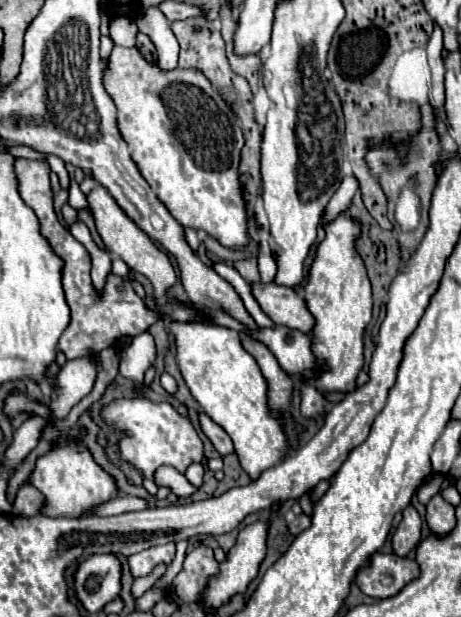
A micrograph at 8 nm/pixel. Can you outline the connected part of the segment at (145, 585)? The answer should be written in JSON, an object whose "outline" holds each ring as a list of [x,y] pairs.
{"outline":[[[160,564],[160,566],[154,568],[153,572],[151,572],[148,576],[136,579],[131,588],[132,596],[134,598],[141,597],[159,578],[162,577],[162,575],[166,572],[166,569],[166,565]]]}

